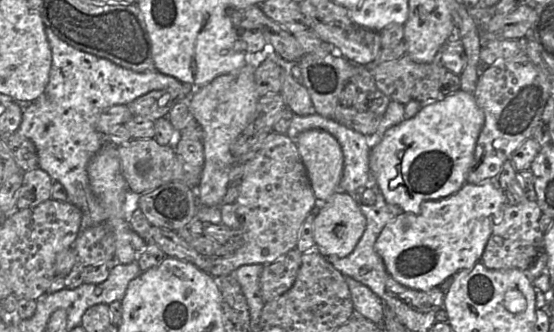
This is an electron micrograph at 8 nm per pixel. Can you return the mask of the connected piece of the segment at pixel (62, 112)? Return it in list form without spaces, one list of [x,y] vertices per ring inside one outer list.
[[[46,26],[45,33],[52,56],[48,84],[39,97],[28,104],[21,105],[23,116],[17,131],[35,144],[38,154],[38,167],[44,170],[53,181],[61,183],[67,191],[68,202],[80,209],[80,229],[82,230],[98,225],[107,219],[103,205],[91,189],[87,173],[89,161],[104,143],[104,136],[95,127],[99,115],[104,109],[115,105],[128,105],[150,91],[180,88],[183,83],[173,76],[160,73],[158,70],[135,72],[119,66],[109,59],[79,50],[61,40]]]

